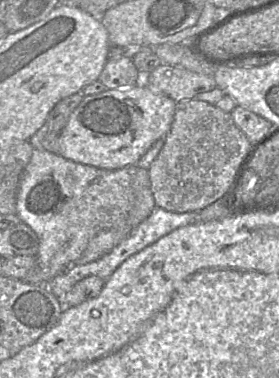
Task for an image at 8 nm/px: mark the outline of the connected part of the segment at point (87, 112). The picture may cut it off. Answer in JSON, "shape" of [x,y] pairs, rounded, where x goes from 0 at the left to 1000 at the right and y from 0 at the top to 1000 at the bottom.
{"shape":[[[530,196],[477,230],[384,235],[305,254],[204,368],[204,407],[351,447],[480,439],[566,368],[606,349],[631,278],[616,259],[530,230]]]}

